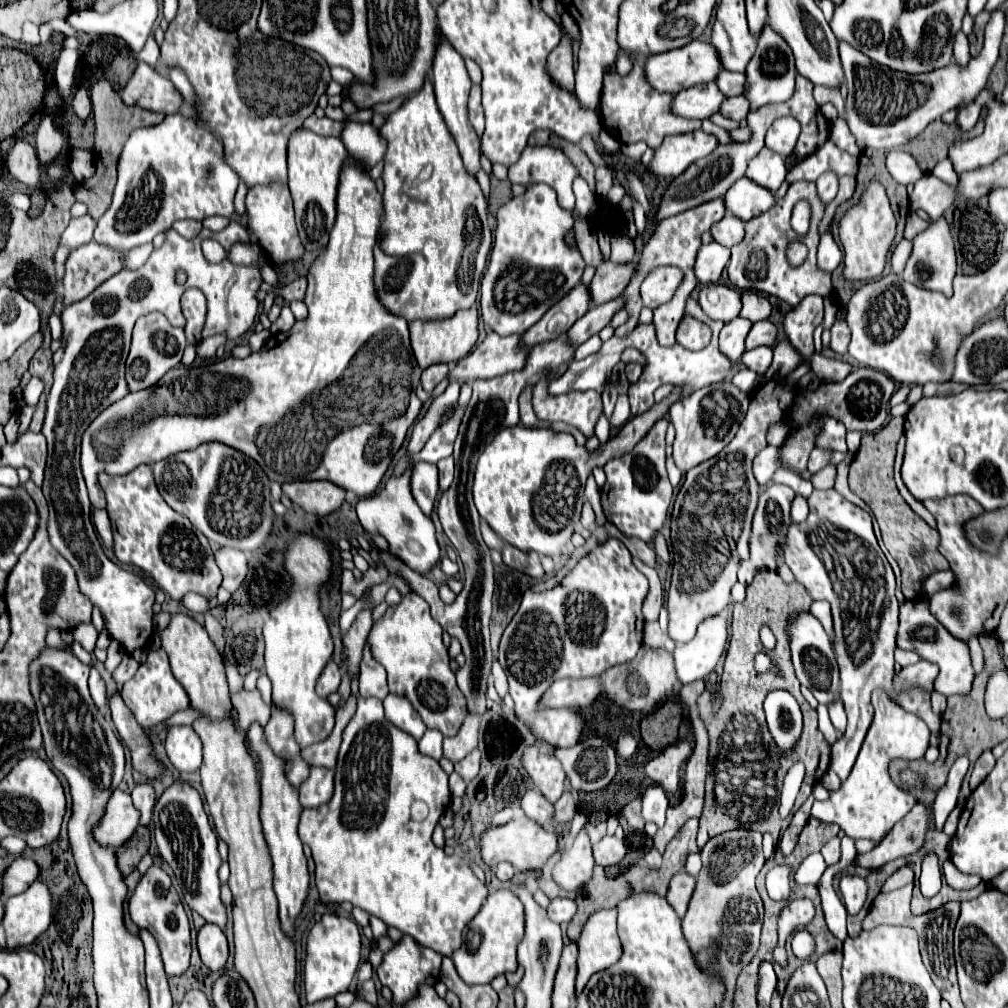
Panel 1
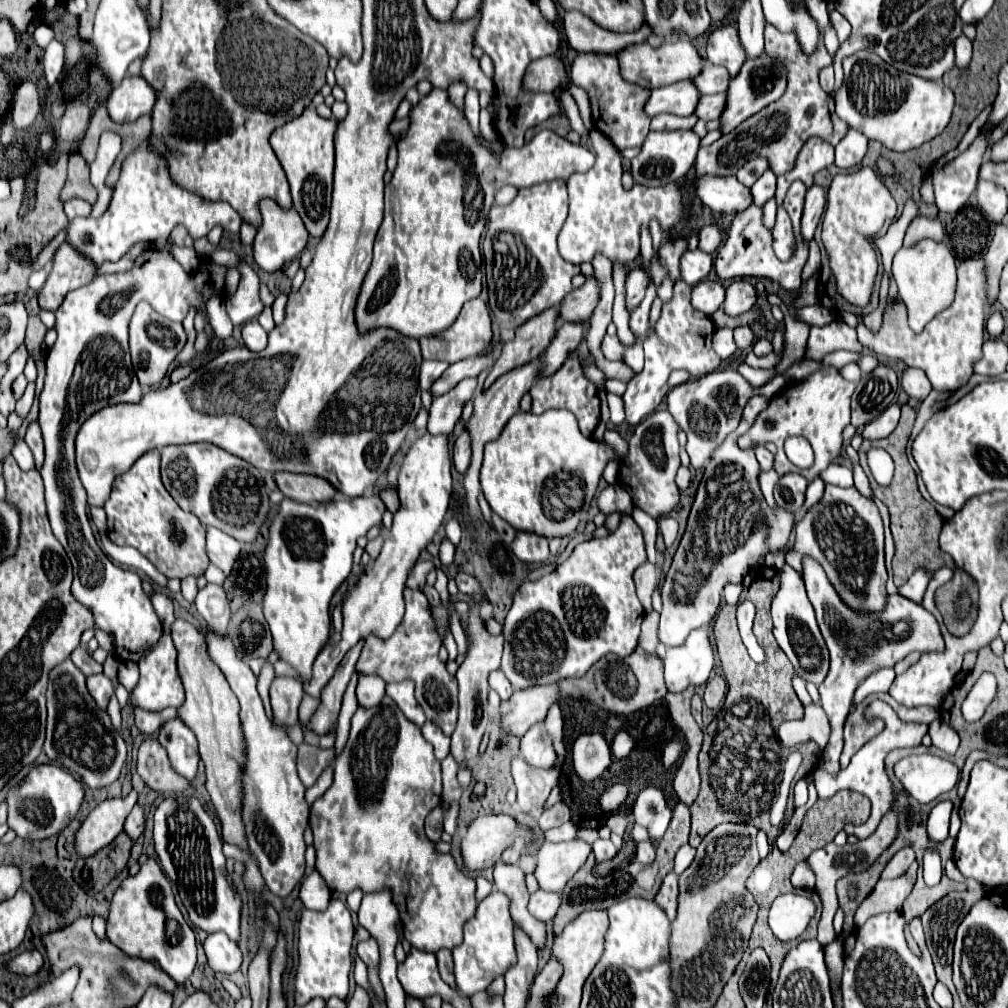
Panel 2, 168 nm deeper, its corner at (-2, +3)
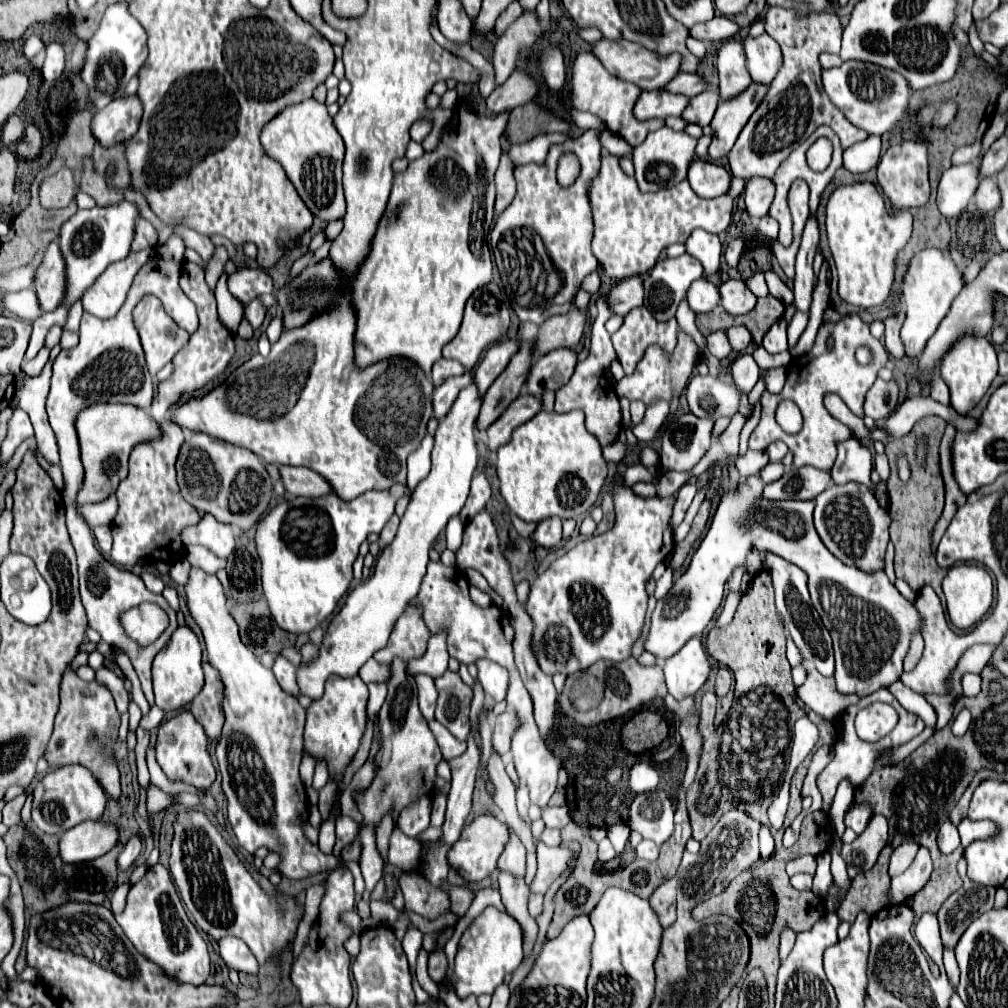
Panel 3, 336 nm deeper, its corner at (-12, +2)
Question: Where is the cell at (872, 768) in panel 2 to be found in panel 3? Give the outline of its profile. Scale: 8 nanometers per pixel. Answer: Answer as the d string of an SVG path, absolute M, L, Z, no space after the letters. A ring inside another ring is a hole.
M852 804L844 822L848 828L852 828L856 834L860 834L866 828L870 816L872 816L872 810L866 804Z

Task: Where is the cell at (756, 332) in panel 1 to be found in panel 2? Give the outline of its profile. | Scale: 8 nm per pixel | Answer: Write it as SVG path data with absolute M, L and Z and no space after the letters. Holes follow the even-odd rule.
M748 325L736 327L736 329L734 329L734 341L736 341L736 345L738 345L742 351L744 351L744 349L750 349L752 343L754 343L754 331L752 331Z

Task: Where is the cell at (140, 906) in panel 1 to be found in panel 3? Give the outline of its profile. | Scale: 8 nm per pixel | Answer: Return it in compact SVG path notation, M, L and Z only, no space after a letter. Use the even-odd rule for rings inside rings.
M162 864L148 868L146 876L130 888L126 908L116 914L116 920L134 948L144 958L158 964L166 976L172 976L180 984L200 986L206 982L210 974L208 946L198 934L196 926L188 920L170 872Z

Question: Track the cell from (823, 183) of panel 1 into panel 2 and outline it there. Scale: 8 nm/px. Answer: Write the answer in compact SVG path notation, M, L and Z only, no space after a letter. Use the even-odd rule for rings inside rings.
M812 185L806 195L806 205L804 205L804 215L802 215L802 235L804 239L812 239L814 231L820 223L820 217L826 209L826 189L820 185Z

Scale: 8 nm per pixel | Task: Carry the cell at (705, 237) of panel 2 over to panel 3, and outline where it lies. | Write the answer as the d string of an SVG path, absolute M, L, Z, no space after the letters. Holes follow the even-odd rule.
M694 230L686 240L686 254L694 256L702 268L704 276L712 276L720 268L720 256L722 256L722 244L716 234L710 234L706 230Z

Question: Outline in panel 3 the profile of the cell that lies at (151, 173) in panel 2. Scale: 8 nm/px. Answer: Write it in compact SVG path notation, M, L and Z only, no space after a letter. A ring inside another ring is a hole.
M124 200L120 204L106 206L106 208L96 206L90 210L78 210L74 216L70 216L62 224L60 252L66 264L66 294L64 294L62 304L56 310L44 312L32 322L32 336L30 336L28 352L26 352L28 360L34 358L38 350L44 346L44 338L52 326L60 326L60 328L66 326L70 306L80 300L80 296L88 290L88 284L92 284L92 280L96 280L96 276L100 276L100 272L104 272L108 264L116 260L124 260L124 256L128 256L130 242L134 238L134 222L138 216L140 216L138 208L132 202Z

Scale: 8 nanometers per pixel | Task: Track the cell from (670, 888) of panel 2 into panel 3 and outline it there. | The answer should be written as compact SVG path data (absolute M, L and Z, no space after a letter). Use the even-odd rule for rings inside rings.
M666 880L650 896L650 906L656 912L660 926L668 928L676 920L676 880Z

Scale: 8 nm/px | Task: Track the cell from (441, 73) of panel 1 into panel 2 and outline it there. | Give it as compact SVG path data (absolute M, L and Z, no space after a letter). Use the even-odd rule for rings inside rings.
M460 79L454 81L454 83L450 83L450 87L448 87L448 99L450 99L450 103L454 103L454 107L458 107L460 111L464 111L464 95L466 95L466 91L468 91L468 85L462 83Z

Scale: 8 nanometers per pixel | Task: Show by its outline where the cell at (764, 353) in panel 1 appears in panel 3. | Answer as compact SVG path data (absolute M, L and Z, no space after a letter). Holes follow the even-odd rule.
M780 318L778 322L774 322L774 324L770 326L770 330L764 334L762 346L764 346L770 354L788 350L787 323L784 318Z

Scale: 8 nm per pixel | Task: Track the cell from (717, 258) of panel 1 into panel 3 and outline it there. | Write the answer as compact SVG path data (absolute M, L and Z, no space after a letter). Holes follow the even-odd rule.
M692 256L660 258L652 272L644 276L644 306L656 320L668 320L684 300L688 284L698 278L704 278L704 274L700 272L698 260L692 260Z

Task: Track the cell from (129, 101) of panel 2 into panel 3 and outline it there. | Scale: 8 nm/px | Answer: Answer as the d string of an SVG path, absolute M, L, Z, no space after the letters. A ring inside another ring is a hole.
M122 96L120 100L112 100L112 104L108 104L106 108L98 110L92 118L92 134L96 138L96 142L104 148L112 148L116 144L122 144L126 140L130 140L130 136L136 132L138 122L140 122L140 100L138 96Z

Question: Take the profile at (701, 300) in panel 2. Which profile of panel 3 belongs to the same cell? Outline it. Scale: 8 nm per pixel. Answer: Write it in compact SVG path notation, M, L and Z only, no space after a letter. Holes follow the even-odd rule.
M700 278L694 280L688 288L686 294L686 302L692 308L694 314L702 314L702 312L710 312L716 304L720 304L720 294L718 294L718 286L714 286L712 282Z

